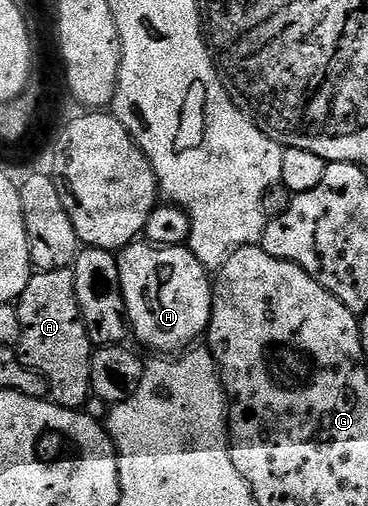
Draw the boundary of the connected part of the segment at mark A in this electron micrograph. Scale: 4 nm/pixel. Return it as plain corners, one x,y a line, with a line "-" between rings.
71,268
36,271
19,295
17,307
21,318
21,342
17,349
19,361
45,377
47,391
54,403
62,408
82,409
93,394
93,345
81,318
74,271

